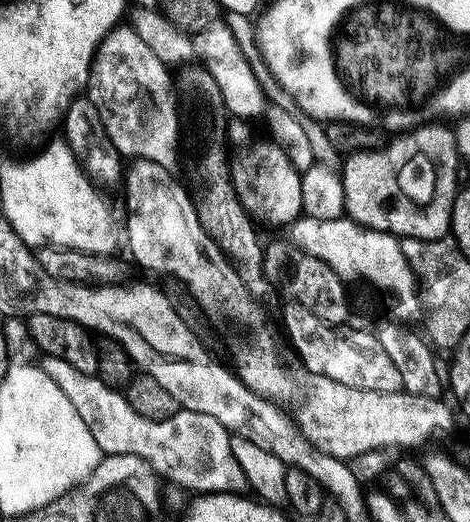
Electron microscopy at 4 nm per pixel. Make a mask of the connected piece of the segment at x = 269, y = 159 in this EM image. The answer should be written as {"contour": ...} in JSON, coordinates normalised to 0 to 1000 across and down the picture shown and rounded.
{"contour":[[[496,226],[483,238],[483,276],[491,285],[487,308],[487,343],[491,368],[521,397],[523,416],[549,421],[555,429],[574,429],[589,437],[596,429],[615,429],[634,412],[643,412],[640,335],[619,310],[613,291],[579,266],[545,268],[523,232]]]}

